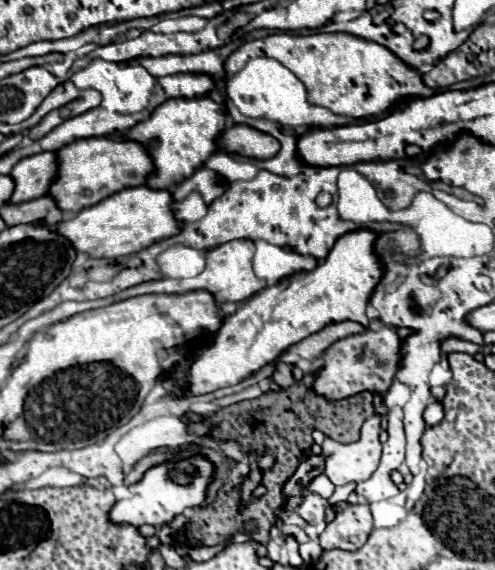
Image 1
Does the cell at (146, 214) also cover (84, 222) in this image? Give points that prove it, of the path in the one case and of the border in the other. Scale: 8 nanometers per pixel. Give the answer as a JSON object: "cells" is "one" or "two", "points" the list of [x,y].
{"cells":"one","points":[[113,213]]}

